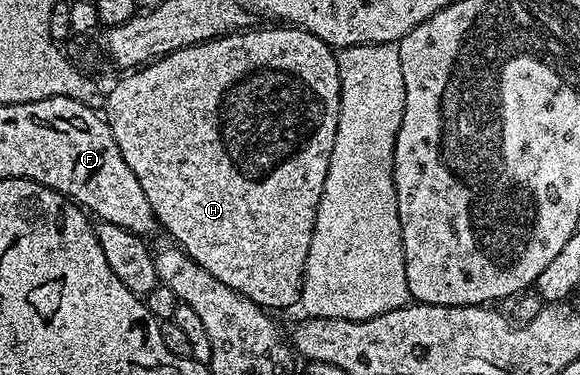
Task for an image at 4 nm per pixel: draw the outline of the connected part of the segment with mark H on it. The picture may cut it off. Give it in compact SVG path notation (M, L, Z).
M273 25L246 29L232 35L223 35L187 49L172 51L162 59L154 59L143 67L130 70L110 91L103 108L104 114L111 120L113 136L123 153L123 161L139 177L147 201L155 213L158 224L169 230L174 244L196 263L203 265L211 277L223 281L243 297L258 303L260 307L294 307L301 302L301 286L305 280L305 262L311 249L311 233L315 229L315 217L319 209L319 197L323 193L323 181L327 181L327 169L331 165L331 153L335 145L335 133L339 125L339 65L334 48L325 44L309 31L292 25Z

